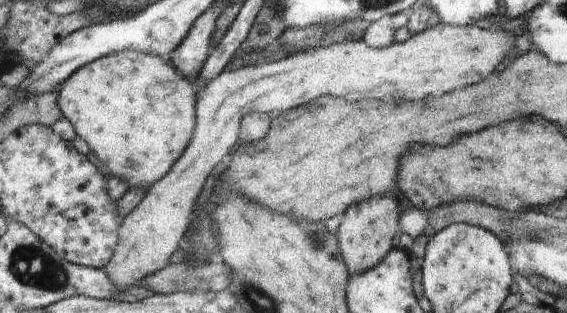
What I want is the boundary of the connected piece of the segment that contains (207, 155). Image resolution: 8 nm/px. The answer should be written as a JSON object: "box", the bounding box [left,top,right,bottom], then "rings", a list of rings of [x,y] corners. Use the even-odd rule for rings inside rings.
{"box":[104,23,511,289],"rings":[[[439,23],[429,30],[417,33],[406,41],[394,43],[383,49],[373,49],[364,41],[341,41],[327,47],[315,47],[309,51],[296,52],[289,57],[281,57],[278,61],[247,65],[237,70],[224,70],[205,85],[193,77],[191,83],[197,87],[197,127],[193,131],[192,141],[175,166],[160,180],[153,183],[143,200],[129,215],[123,218],[120,228],[120,242],[111,262],[104,268],[105,274],[119,289],[138,286],[145,275],[150,275],[163,269],[169,264],[169,257],[179,249],[179,241],[185,237],[191,225],[191,213],[201,193],[205,179],[211,175],[214,167],[225,155],[230,154],[240,144],[240,124],[245,114],[257,112],[268,114],[271,111],[279,113],[292,108],[305,106],[318,98],[327,95],[337,95],[349,101],[361,99],[381,99],[383,95],[405,93],[409,99],[423,99],[427,95],[439,97],[455,89],[463,89],[467,85],[479,83],[486,79],[489,73],[503,61],[505,53],[511,49],[509,29],[498,25],[474,24],[469,26],[453,26]]]}

